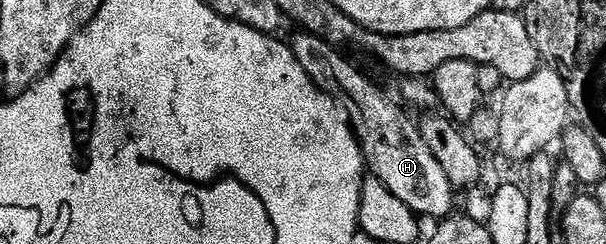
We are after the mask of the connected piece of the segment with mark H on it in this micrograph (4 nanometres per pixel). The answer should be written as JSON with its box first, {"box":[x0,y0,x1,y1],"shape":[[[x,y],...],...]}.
{"box":[291,30,455,217],"shape":[[[304,30],[296,34],[298,36],[291,40],[291,47],[299,66],[307,70],[318,88],[332,98],[349,121],[357,143],[361,146],[361,153],[365,156],[368,171],[418,217],[448,217],[454,211],[455,189],[447,174],[443,174],[443,166],[439,166],[431,150],[427,150],[418,121],[412,120],[404,112],[406,109],[396,99],[393,101],[379,85],[372,84],[347,57],[340,56],[345,54],[334,45],[326,44],[322,37],[313,36]]]}

